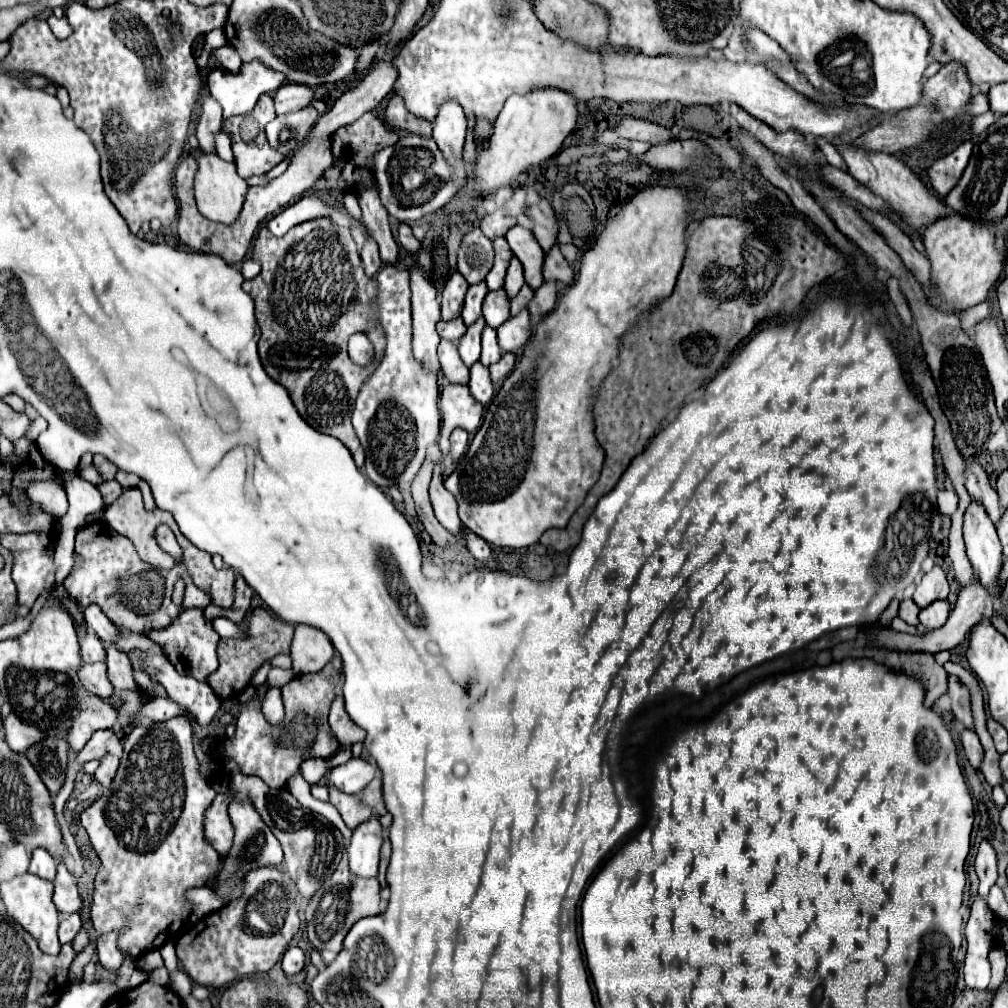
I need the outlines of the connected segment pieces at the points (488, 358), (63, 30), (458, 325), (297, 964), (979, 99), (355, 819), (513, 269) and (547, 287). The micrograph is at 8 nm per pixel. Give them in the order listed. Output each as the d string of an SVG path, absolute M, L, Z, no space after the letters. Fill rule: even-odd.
M484 327L484 333L482 333L482 357L480 357L480 363L484 367L490 367L492 363L500 361L500 347L498 347L498 339L496 339L496 331L492 327Z
M48 17L46 21L48 21L48 25L50 25L52 33L54 33L58 39L66 39L66 37L72 33L72 27L70 27L70 23L68 23L68 19L66 19L66 17L62 17L62 19Z
M456 317L452 321L442 321L440 319L440 323L438 323L438 335L446 341L452 341L452 343L458 343L460 337L464 335L464 331L466 331L466 325L460 317Z
M288 947L288 951L282 957L282 971L292 977L304 969L304 951L300 947Z
M974 93L970 103L968 103L968 113L974 117L974 115L980 115L980 113L986 113L990 107L988 107L988 97L982 95L982 93Z
M332 785L328 789L330 789L330 803L340 811L348 829L356 829L360 823L364 823L366 819L372 817L372 815L368 815L370 809L366 805L362 805L356 795L342 793Z
M514 257L514 259L510 261L510 267L508 267L508 271L506 271L506 283L504 283L504 289L506 289L508 297L510 297L510 299L512 299L512 297L516 297L522 285L524 285L522 263L520 263L520 261Z
M546 281L540 289L536 289L534 293L534 299L528 303L528 311L532 315L538 315L538 317L544 317L548 315L554 305L556 305L556 299L558 299L558 291L556 291L556 283L552 281Z

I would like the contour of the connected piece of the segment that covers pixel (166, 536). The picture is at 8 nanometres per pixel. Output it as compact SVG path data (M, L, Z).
M165 524L158 526L155 532L155 538L160 548L180 561L183 552L174 536L174 533Z

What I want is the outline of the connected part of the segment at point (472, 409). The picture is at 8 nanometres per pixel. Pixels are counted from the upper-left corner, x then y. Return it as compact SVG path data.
M446 385L440 397L440 411L442 411L440 449L446 455L450 433L456 427L468 433L476 433L482 423L484 407L470 395L470 389L466 385Z

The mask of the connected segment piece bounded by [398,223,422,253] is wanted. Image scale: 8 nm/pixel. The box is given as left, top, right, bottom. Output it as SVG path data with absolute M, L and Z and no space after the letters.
M400 225L400 229L398 229L398 243L406 249L406 251L410 251L410 253L416 253L422 245L420 245L420 241L412 235L412 229L410 229L410 225Z

